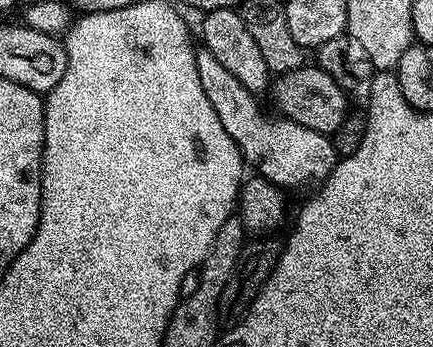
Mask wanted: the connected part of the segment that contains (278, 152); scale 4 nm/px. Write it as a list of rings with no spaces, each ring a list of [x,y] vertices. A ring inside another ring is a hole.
[[[201,45],[197,46],[194,57],[200,85],[203,86],[204,93],[207,94],[208,101],[211,102],[212,109],[220,120],[220,125],[236,141],[243,160],[249,166],[251,164],[259,176],[284,191],[290,191],[308,184],[311,180],[316,181],[315,183],[323,182],[334,170],[340,156],[329,136],[285,117],[272,119],[262,115],[256,101],[257,96],[236,80],[236,77],[212,56],[210,50]]]

